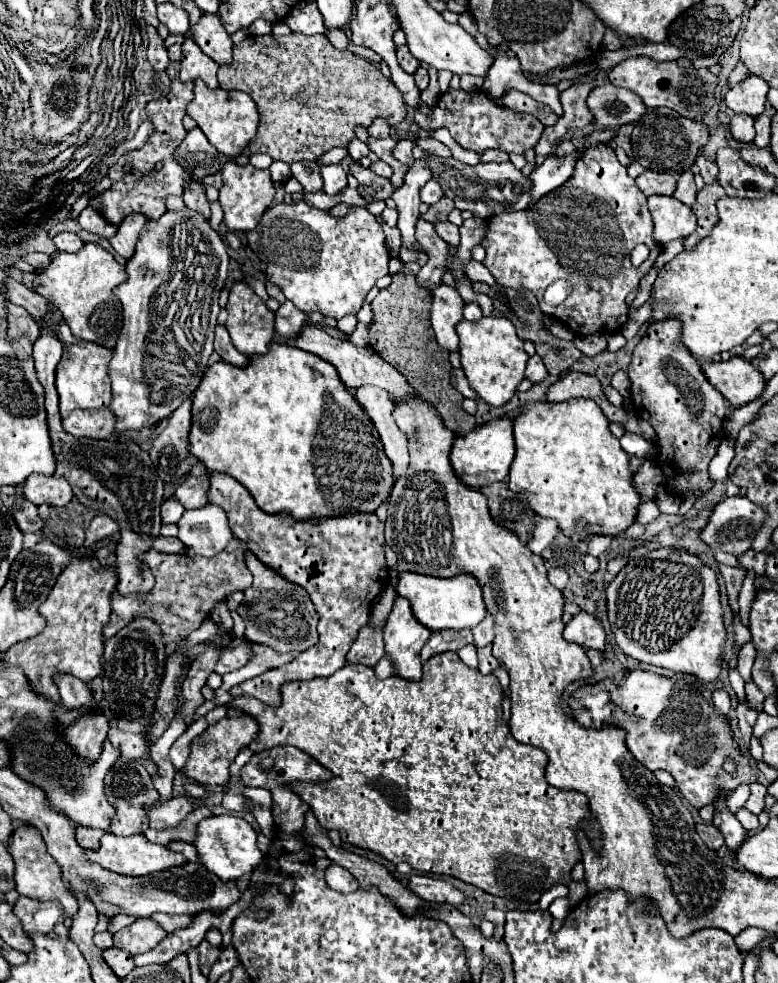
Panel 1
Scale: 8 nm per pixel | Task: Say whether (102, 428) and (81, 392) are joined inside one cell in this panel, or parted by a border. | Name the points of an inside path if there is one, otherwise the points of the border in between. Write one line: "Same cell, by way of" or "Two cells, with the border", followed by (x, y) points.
Two cells, with the border (62, 419), (66, 418), (68, 415), (70, 415), (70, 413), (72, 413), (72, 411), (75, 411), (76, 409), (95, 409), (108, 407)

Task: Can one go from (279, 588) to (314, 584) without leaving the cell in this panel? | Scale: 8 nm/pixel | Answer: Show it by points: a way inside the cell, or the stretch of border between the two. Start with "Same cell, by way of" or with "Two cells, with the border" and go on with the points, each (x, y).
Two cells, with the border (256, 557), (272, 571), (275, 571), (288, 581), (297, 583), (307, 591), (310, 601), (314, 604), (315, 612), (319, 615), (318, 624)

